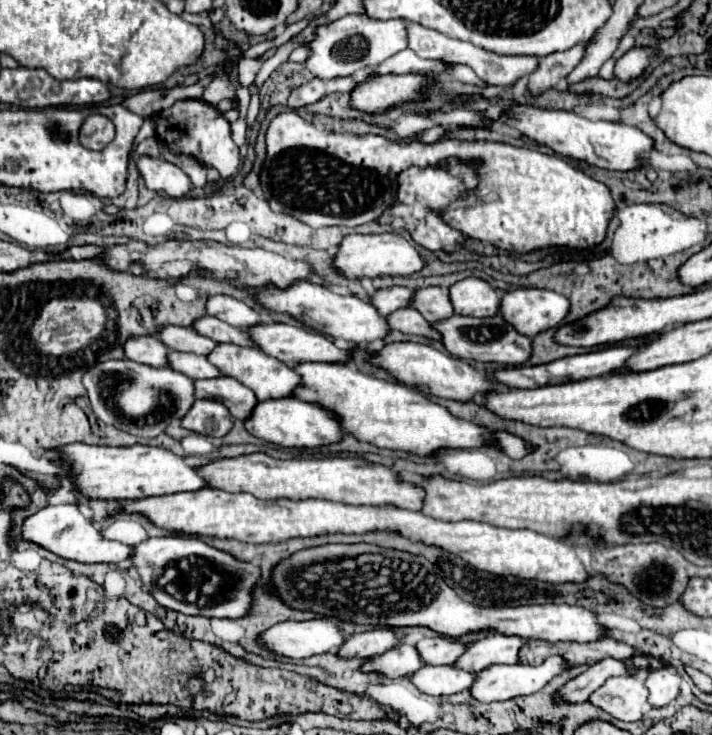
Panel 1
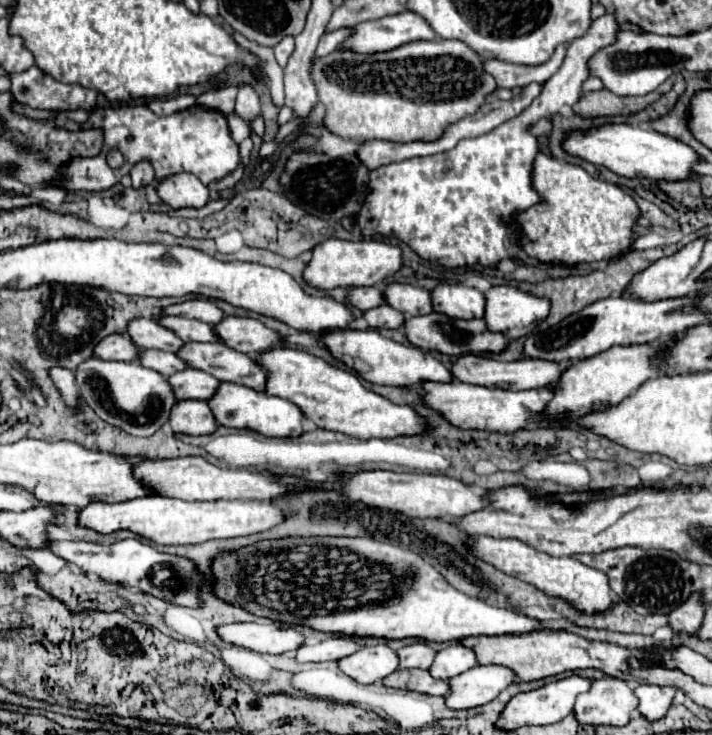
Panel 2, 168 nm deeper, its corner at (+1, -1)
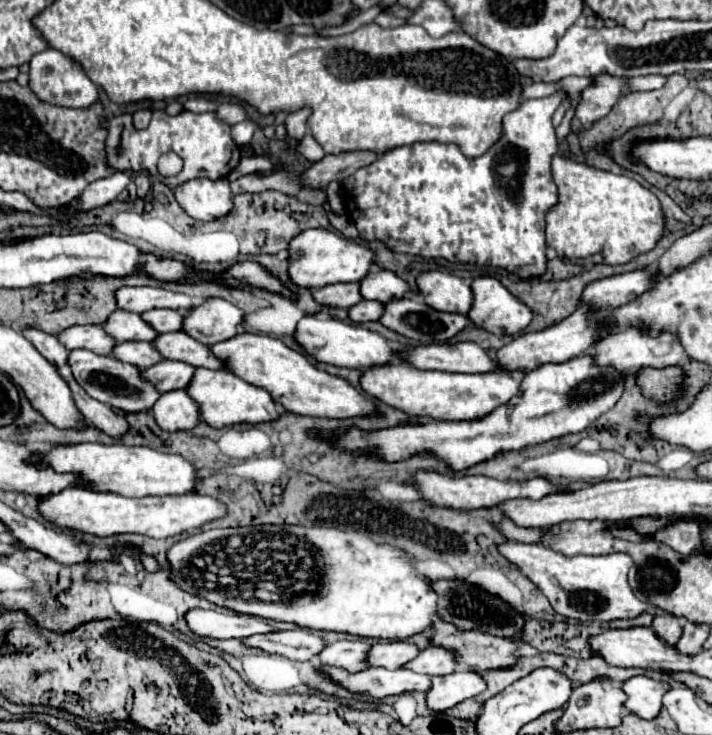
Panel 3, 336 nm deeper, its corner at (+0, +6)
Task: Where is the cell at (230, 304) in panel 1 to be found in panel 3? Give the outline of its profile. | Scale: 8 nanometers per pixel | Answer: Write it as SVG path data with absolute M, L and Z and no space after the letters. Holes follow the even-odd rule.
M152 286L120 288L116 296L118 296L118 308L136 314L148 312L152 308L172 308L180 312L190 312L194 308L192 298L188 298L186 294L170 292L164 288L152 288Z

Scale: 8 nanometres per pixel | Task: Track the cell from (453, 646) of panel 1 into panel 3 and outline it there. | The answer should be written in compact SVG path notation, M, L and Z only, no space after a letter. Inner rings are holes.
M396 640L396 642L374 644L368 656L368 662L370 666L382 666L382 668L394 670L394 668L402 668L418 654L420 654L420 648L416 644L410 644L406 640Z

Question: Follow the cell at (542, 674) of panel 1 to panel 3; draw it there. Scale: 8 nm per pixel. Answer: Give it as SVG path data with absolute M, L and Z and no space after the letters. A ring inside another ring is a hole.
M474 670L452 672L448 676L432 676L432 688L426 694L428 708L434 712L444 712L456 704L478 696L486 690L484 678Z

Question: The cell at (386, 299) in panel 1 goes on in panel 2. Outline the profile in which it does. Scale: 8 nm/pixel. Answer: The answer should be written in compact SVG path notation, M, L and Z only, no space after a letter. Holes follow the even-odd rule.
M353 287L349 289L347 301L361 311L367 311L367 309L373 309L385 303L383 291L379 287Z

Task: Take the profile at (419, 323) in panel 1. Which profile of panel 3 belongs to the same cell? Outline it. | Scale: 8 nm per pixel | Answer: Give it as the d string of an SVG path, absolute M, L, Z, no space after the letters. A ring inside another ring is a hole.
M362 300L356 306L350 308L348 316L354 322L372 322L372 320L380 320L380 316L384 314L384 304L376 302L376 300Z

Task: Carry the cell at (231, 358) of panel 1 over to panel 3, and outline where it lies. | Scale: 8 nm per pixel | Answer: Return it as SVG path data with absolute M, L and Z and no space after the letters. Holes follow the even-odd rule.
M168 332L160 334L154 342L154 346L160 350L160 354L168 360L180 360L186 364L192 364L196 368L210 368L210 370L222 370L226 368L226 362L216 358L210 350L210 346L196 342L192 336L184 332Z

